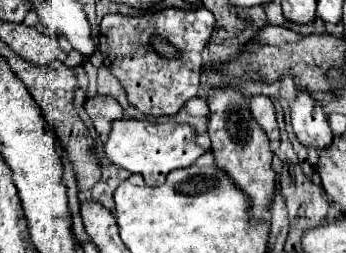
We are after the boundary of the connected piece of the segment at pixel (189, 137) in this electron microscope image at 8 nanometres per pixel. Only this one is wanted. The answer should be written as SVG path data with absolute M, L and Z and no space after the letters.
M116 120L112 124L112 130L108 134L108 140L104 144L106 158L132 172L142 174L146 184L162 184L166 182L166 176L176 168L186 168L196 162L196 158L204 152L196 142L196 132L188 124L152 124L148 120Z

